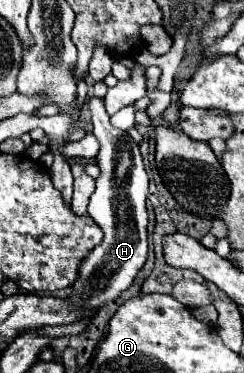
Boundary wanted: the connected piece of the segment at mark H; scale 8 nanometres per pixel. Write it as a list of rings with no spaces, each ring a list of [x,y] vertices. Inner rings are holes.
[[[89,97],[87,107],[91,111],[93,121],[93,135],[99,139],[101,149],[97,155],[97,165],[101,169],[101,175],[97,179],[97,189],[89,199],[89,215],[101,225],[105,237],[103,243],[85,259],[85,265],[81,265],[81,279],[75,281],[73,293],[69,299],[83,307],[103,307],[107,301],[113,301],[119,297],[121,291],[125,291],[135,275],[141,271],[141,267],[147,261],[147,183],[149,177],[145,173],[143,157],[139,151],[139,145],[125,135],[125,131],[111,125],[109,115],[105,111],[105,103],[99,97]],[[129,149],[131,153],[131,165],[125,171],[125,175],[119,179],[115,173],[119,151]]]

